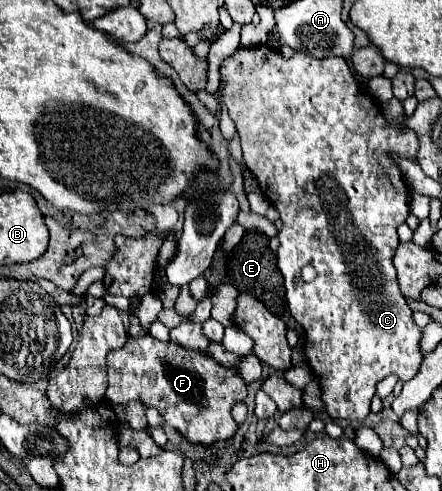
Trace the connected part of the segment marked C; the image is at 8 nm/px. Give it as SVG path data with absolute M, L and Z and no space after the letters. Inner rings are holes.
M259 45L259 47L237 47L233 51L233 55L229 55L227 59L223 59L221 63L221 95L219 95L219 103L227 107L229 117L233 119L239 139L241 139L241 147L243 147L243 157L245 163L249 167L249 171L257 177L261 191L269 197L269 201L273 201L275 209L281 213L281 221L283 227L279 231L279 251L277 251L277 267L285 279L285 297L287 297L287 305L289 305L289 313L293 315L293 319L303 327L305 335L307 335L307 345L305 345L305 355L309 359L309 365L313 367L313 371L319 375L319 383L323 389L323 401L325 401L325 411L335 417L335 419L365 419L369 415L369 405L371 399L375 395L375 385L387 377L389 373L399 375L401 381L409 381L417 375L419 365L423 361L421 353L419 353L419 339L421 339L421 329L413 323L411 319L411 309L407 307L405 297L399 291L397 285L397 275L395 275L395 267L391 263L391 257L399 245L397 239L397 227L401 223L405 223L407 215L409 215L409 195L411 191L407 189L407 183L403 179L403 171L399 167L399 163L389 155L389 153L397 153L405 159L411 161L419 161L417 159L417 151L419 151L419 143L417 143L417 135L413 135L413 131L409 131L409 127L405 127L405 115L403 115L403 123L401 127L393 125L387 121L383 109L379 107L379 103L367 93L363 93L363 89L357 85L351 67L347 63L347 59L341 57L325 57L325 59L315 59L311 55L305 53L293 53L293 57L285 59L277 49L267 47L267 45ZM305 265L311 265L315 269L315 279L311 283L305 283L301 279L301 269Z

